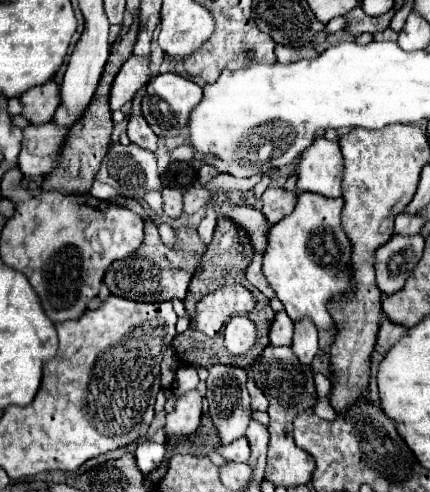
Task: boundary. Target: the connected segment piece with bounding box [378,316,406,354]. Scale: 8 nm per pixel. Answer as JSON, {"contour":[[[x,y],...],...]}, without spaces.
{"contour":[[[382,316],[380,322],[380,332],[378,332],[378,348],[382,354],[388,352],[388,348],[392,348],[392,344],[396,344],[396,340],[400,340],[400,336],[404,336],[406,328],[396,326],[392,322],[388,322],[386,316]]]}

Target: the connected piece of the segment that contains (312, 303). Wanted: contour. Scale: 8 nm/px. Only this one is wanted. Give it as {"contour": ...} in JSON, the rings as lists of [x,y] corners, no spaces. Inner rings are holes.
{"contour":[[[304,192],[298,196],[292,214],[274,224],[268,232],[268,250],[264,252],[262,272],[284,304],[292,322],[310,318],[318,330],[332,330],[336,322],[330,316],[330,300],[354,294],[352,242],[342,230],[342,198],[326,198]]]}

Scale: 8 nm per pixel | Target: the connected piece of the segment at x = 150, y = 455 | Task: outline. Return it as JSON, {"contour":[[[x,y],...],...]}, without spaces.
{"contour":[[[140,442],[134,456],[138,462],[138,468],[142,474],[150,474],[154,468],[160,466],[160,462],[164,460],[166,454],[166,446],[158,444],[158,442]]]}

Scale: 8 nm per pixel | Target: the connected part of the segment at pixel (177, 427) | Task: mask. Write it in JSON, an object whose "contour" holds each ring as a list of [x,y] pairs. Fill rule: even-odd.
{"contour":[[[198,390],[178,398],[172,414],[166,414],[166,436],[186,436],[196,432],[202,414],[202,394]]]}

